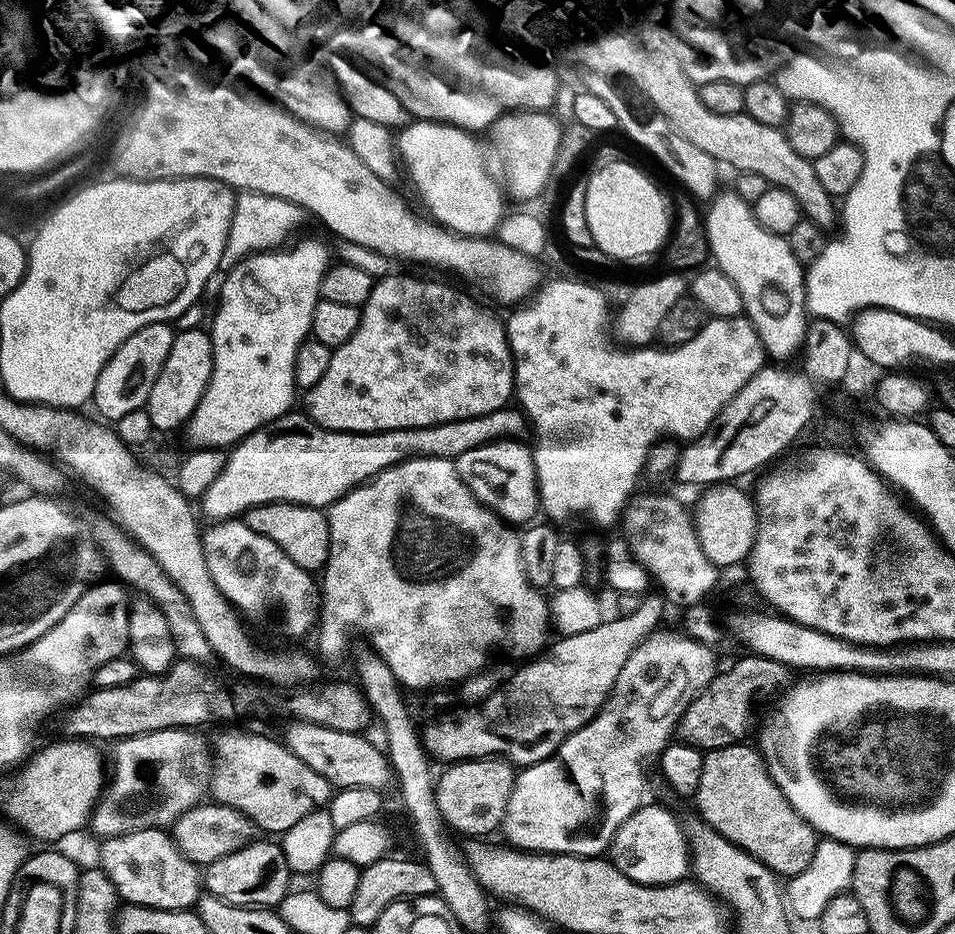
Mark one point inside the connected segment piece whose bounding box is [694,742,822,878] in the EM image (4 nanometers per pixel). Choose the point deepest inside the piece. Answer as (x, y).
(738, 798)

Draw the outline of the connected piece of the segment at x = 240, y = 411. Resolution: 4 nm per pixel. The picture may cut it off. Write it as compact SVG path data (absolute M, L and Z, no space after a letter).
M304 240L301 244L293 243L291 246L285 247L283 250L275 252L257 252L255 256L247 256L241 264L236 265L227 273L228 276L224 280L224 285L220 288L220 309L216 312L216 321L210 327L210 335L212 337L212 345L214 346L214 370L210 378L210 386L206 390L206 394L202 398L202 402L198 406L198 410L192 419L186 425L186 433L188 432L188 440L193 445L193 449L214 448L217 450L228 450L233 446L245 440L250 434L254 434L260 428L264 428L268 424L272 424L276 420L289 415L293 411L292 403L296 400L298 389L296 379L294 378L294 366L298 358L298 350L303 346L304 341L312 335L312 323L314 322L314 310L319 306L320 287L322 286L322 278L326 278L328 269L333 263L334 256L328 253L328 248L320 240Z

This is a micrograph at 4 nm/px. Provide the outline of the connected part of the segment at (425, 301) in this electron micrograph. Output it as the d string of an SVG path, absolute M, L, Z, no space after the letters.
M391 274L375 285L370 298L365 302L360 313L358 334L346 342L346 346L335 349L330 362L330 370L322 377L322 382L307 393L308 409L306 415L319 428L331 432L393 432L407 428L432 428L435 424L449 424L455 420L469 420L475 416L485 416L499 408L509 407L516 387L516 365L512 363L513 341L508 341L508 332L504 324L492 312L479 308L468 296L447 288L444 284L431 284L428 280L415 280L412 276Z

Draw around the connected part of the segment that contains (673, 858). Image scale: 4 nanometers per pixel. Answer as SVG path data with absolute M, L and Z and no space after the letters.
M641 807L625 822L622 830L618 830L610 849L611 859L622 874L639 884L679 884L690 872L690 849L685 825L676 821L675 814L664 808L648 807Z

